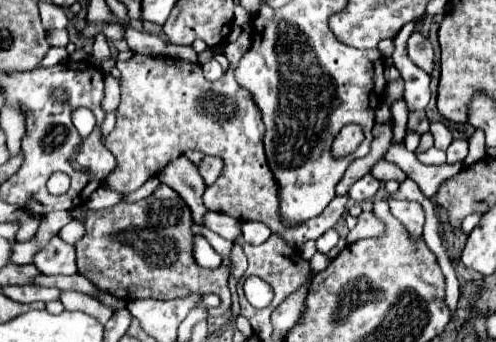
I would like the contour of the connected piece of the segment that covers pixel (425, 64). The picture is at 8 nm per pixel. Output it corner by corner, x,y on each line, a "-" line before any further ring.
414,31
406,43
406,51
408,51
408,57
424,71
432,73
434,69
434,49
432,49
432,43
418,31

